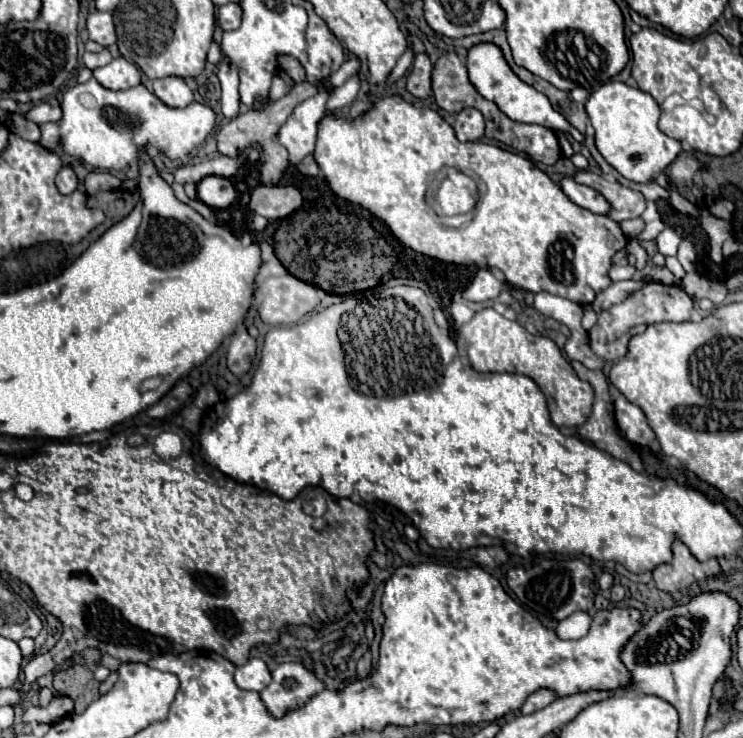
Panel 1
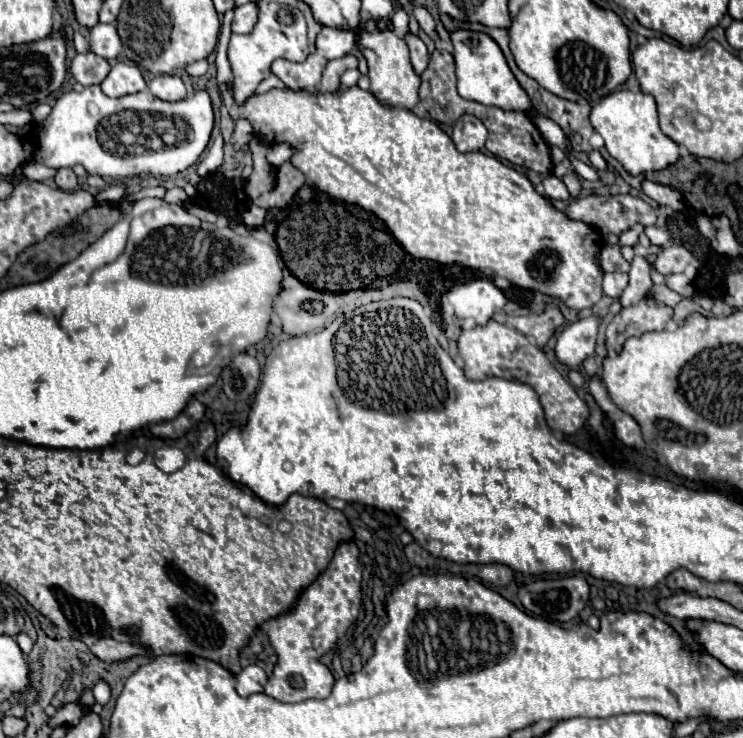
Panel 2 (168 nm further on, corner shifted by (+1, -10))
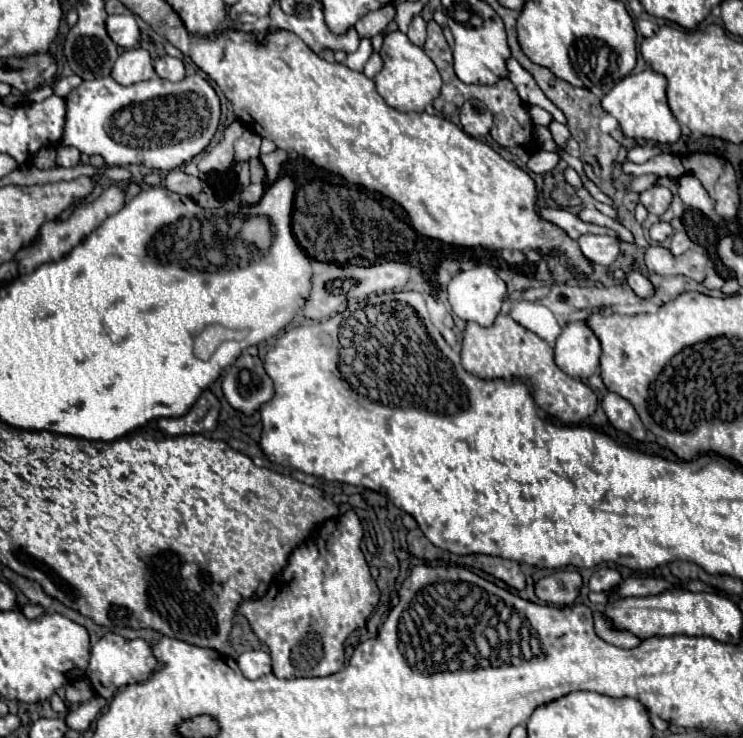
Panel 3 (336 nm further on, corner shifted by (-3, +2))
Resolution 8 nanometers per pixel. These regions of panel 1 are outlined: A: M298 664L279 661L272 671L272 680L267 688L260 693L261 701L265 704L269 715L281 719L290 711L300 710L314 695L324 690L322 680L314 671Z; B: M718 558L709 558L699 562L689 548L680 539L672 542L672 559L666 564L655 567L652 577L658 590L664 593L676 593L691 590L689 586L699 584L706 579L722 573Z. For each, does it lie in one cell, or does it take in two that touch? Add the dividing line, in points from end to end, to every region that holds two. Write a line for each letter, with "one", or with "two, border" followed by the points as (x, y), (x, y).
A: one
B: one

